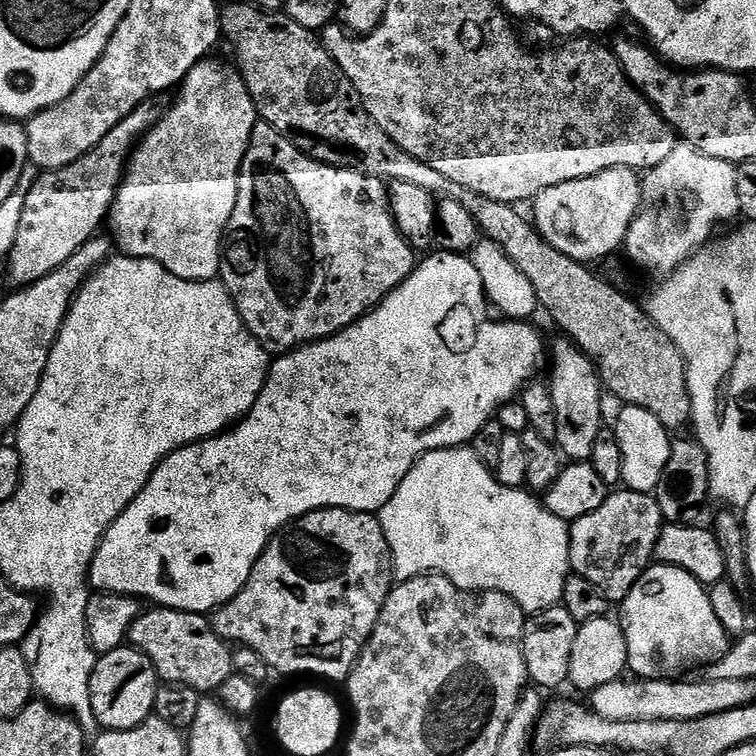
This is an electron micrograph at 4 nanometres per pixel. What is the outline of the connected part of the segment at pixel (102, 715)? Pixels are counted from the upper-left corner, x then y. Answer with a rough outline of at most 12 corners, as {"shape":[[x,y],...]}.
{"shape":[[131,646],[103,653],[90,676],[101,729],[153,715],[158,677]]}

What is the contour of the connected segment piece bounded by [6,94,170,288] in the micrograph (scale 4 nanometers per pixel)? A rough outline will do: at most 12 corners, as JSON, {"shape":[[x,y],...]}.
{"shape":[[167,95],[23,193],[12,286],[46,278],[105,227]]}

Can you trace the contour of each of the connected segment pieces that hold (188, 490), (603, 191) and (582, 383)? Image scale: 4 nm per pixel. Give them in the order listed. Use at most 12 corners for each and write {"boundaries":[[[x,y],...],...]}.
{"boundaries":[[[425,255],[154,469],[97,593],[211,614],[319,508],[379,513],[546,360]],[[611,168],[544,188],[530,216],[566,258],[623,249],[642,176]],[[551,341],[555,445],[588,462],[602,427],[596,365]]]}

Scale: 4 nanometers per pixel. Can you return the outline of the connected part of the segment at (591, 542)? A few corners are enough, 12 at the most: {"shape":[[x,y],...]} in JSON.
{"shape":[[616,491],[571,521],[571,571],[622,602],[666,523]]}

